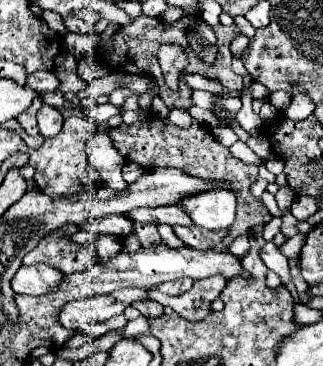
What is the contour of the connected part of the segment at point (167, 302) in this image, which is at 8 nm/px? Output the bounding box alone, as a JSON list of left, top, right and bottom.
[149,274,227,320]

